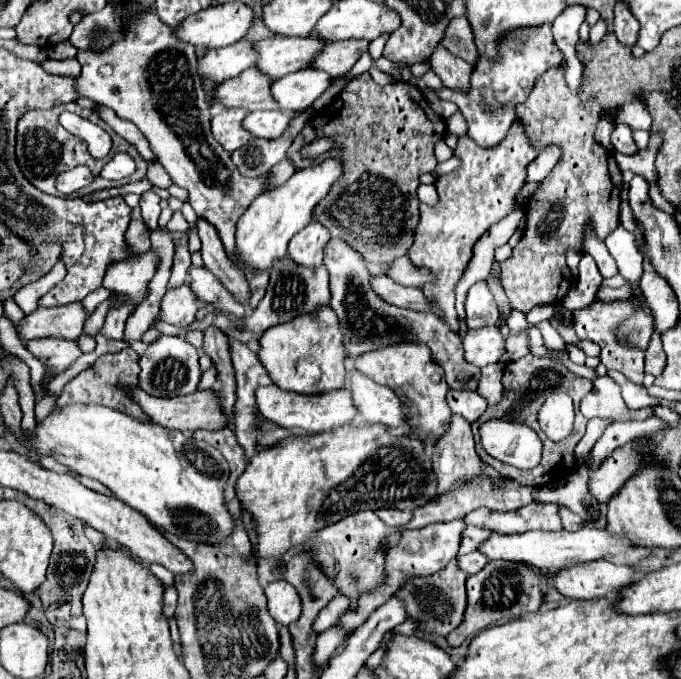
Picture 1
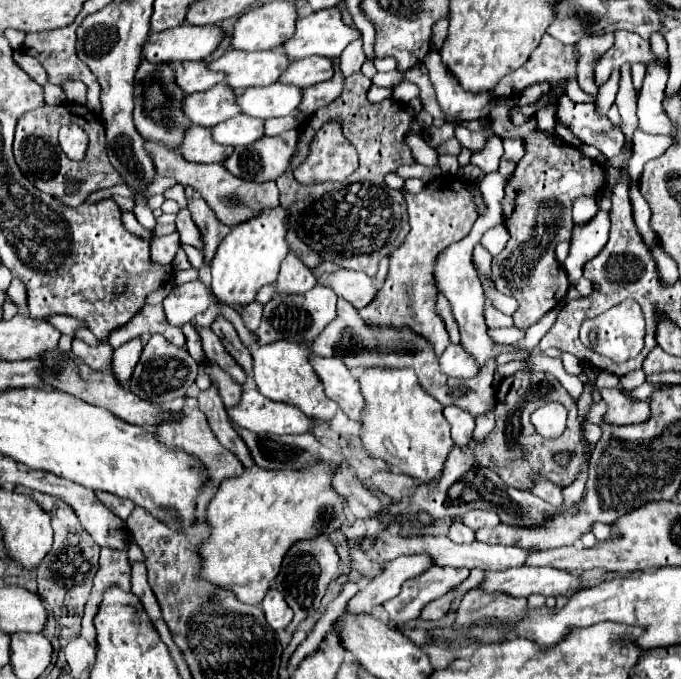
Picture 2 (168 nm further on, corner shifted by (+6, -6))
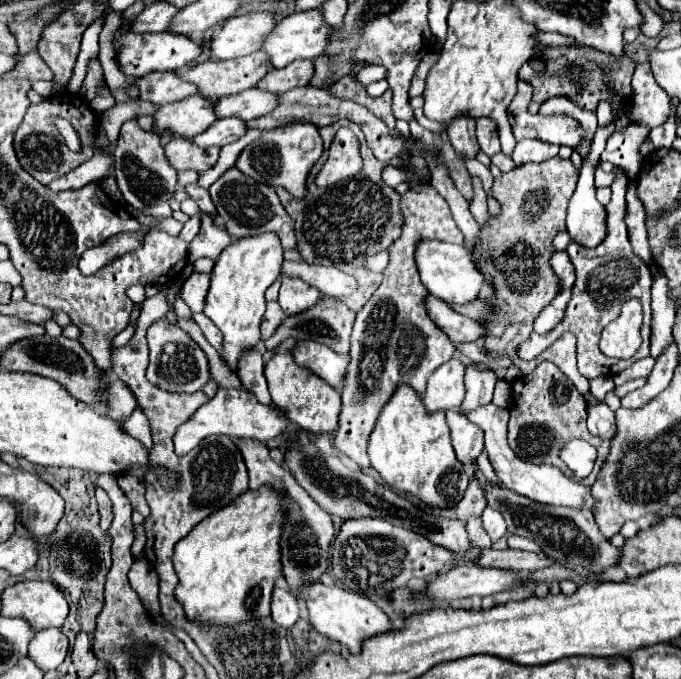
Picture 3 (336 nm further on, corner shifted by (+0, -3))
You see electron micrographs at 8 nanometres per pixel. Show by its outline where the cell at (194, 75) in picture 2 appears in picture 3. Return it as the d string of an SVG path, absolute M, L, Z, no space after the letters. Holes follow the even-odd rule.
M154 71L146 77L140 77L136 83L140 87L140 99L146 99L154 105L174 103L198 93L198 87L176 77L176 71Z

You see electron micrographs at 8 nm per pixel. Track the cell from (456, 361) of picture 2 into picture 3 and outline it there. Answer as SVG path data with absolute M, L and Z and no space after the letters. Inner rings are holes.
M452 357L430 375L424 393L424 405L428 411L448 411L460 407L464 401L464 371L464 363L458 357Z

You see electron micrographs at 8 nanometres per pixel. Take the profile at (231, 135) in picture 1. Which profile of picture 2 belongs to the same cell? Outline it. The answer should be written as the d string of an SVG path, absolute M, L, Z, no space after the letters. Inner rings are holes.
M190 126L186 130L186 136L180 144L180 154L196 164L212 164L212 162L224 162L234 148L216 144L212 140L210 128L200 128L200 126Z

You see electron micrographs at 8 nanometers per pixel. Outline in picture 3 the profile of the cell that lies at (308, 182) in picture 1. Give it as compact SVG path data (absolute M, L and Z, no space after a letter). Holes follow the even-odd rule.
M260 233L230 243L220 253L214 265L204 315L208 315L210 321L222 331L224 335L222 357L232 369L236 369L242 351L256 347L256 343L260 341L260 319L266 309L264 291L280 277L282 263L284 263L284 249L280 237L276 233Z

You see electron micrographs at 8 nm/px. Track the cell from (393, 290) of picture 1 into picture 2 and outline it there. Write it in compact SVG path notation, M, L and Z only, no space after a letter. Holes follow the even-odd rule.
M336 270L332 274L320 274L316 278L316 284L332 288L354 308L364 308L376 294L374 278L356 270Z

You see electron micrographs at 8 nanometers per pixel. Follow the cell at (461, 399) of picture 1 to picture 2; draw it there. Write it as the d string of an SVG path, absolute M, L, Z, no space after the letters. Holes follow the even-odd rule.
M446 406L444 408L444 418L448 420L450 428L452 428L452 440L458 446L468 446L468 442L472 440L472 430L474 430L474 418L460 410L458 406Z

